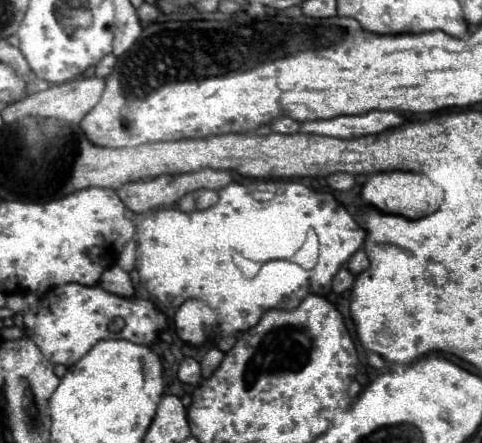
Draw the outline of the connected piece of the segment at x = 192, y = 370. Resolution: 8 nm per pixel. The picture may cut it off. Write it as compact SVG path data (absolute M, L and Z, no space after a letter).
M185 359L181 365L179 365L179 371L177 371L179 379L183 383L189 383L189 385L199 385L201 383L201 369L199 369L199 363L195 359Z

